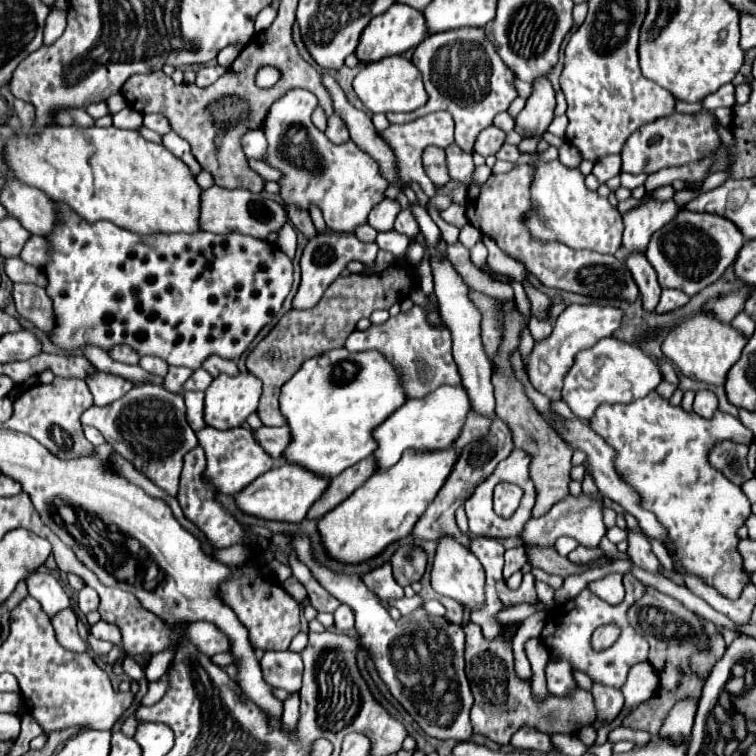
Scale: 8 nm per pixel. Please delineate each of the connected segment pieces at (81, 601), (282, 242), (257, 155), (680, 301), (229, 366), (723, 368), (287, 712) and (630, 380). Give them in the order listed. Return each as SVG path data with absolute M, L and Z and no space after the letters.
M85 586L81 591L78 597L78 607L79 611L83 615L87 615L89 611L95 611L99 605L99 595L95 593L95 590Z
M287 223L283 225L283 229L279 229L279 239L277 239L277 245L283 253L287 253L291 259L295 257L295 247L297 247L297 235L295 235L295 229Z
M253 129L247 133L247 137L243 137L243 151L249 159L257 159L263 161L267 159L267 139L263 137L263 133L259 129Z
M663 289L661 301L657 305L657 313L669 313L675 309L681 309L689 303L689 297L677 289Z
M209 357L209 359L203 363L203 369L209 371L213 377L219 377L221 373L227 373L227 375L233 377L233 375L239 373L235 361L227 361L227 359L221 359L221 357Z
M699 313L691 319L685 319L685 323L677 325L667 335L663 341L663 353L679 367L685 377L709 385L723 385L729 369L739 361L745 343L747 337L733 325L723 325L723 321L715 321L715 317L707 317L707 313Z
M291 693L283 701L283 721L285 721L285 729L293 729L293 725L297 723L297 709L299 709L299 695L297 693Z
M605 337L597 345L581 351L575 359L575 365L565 377L563 385L563 401L571 407L571 411L581 419L591 419L595 409L601 403L631 403L641 399L657 389L663 381L661 369L657 359L649 357L641 351L641 347L615 339Z

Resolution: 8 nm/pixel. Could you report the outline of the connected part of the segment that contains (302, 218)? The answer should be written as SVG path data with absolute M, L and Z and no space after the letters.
M289 205L287 207L287 213L289 213L289 221L307 237L307 239L313 239L315 237L315 227L313 227L313 221L309 217L309 211L307 209L299 209L297 205Z

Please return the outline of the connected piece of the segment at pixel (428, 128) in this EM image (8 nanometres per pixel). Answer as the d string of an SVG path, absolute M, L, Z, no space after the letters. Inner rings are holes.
M439 111L439 113L431 113L427 117L419 117L417 121L405 123L405 125L391 125L389 129L385 129L381 133L381 137L393 147L395 155L397 155L397 163L399 163L399 175L405 183L419 183L419 187L427 193L427 195L435 195L437 189L433 187L431 179L425 175L423 165L421 165L421 153L425 147L435 145L435 147L447 147L453 143L453 117L447 111Z

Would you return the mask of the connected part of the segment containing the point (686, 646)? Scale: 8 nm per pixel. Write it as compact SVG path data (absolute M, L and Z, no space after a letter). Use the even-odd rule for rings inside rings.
M647 587L647 593L643 599L639 599L639 603L635 603L629 609L629 621L633 625L633 629L643 635L649 641L649 663L653 665L653 669L659 675L659 687L653 697L645 703L639 705L637 711L633 711L623 725L633 727L633 729L643 729L647 733L651 733L655 737L655 733L659 733L659 725L663 725L663 717L667 717L667 713L671 711L671 705L675 705L675 701L679 701L679 697L699 697L705 679L697 677L691 667L689 667L689 657L709 649L709 637L701 627L701 621L697 619L697 615L693 611L689 611L681 601L659 593L653 587Z

